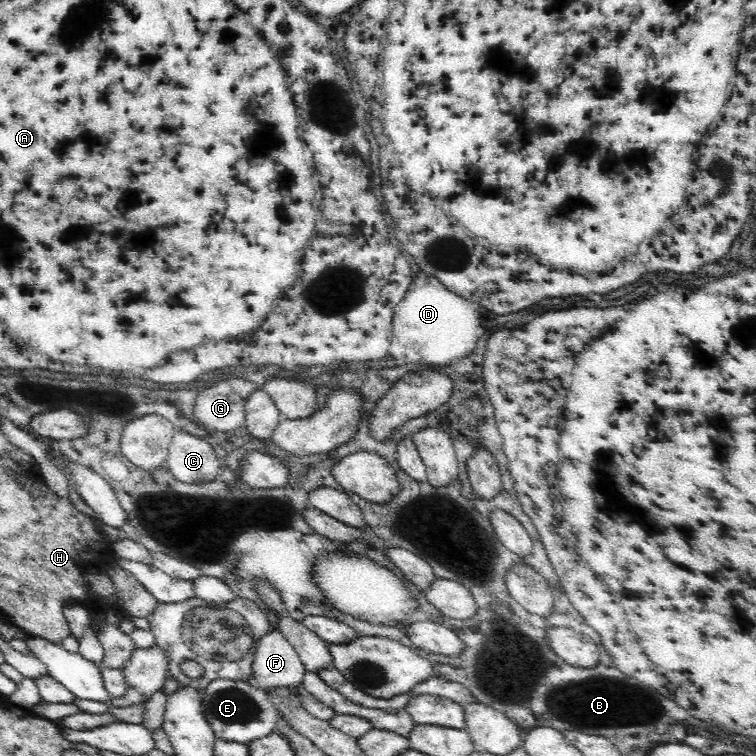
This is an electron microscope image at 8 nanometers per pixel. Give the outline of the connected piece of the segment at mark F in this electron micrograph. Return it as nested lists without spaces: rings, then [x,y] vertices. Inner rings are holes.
[[[278,628],[265,634],[254,646],[252,682],[261,689],[301,686],[307,673],[301,658]]]

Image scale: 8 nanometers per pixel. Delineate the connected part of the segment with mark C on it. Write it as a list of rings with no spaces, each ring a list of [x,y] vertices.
[[[176,428],[165,467],[174,479],[198,484],[218,478],[220,462],[208,441]]]

